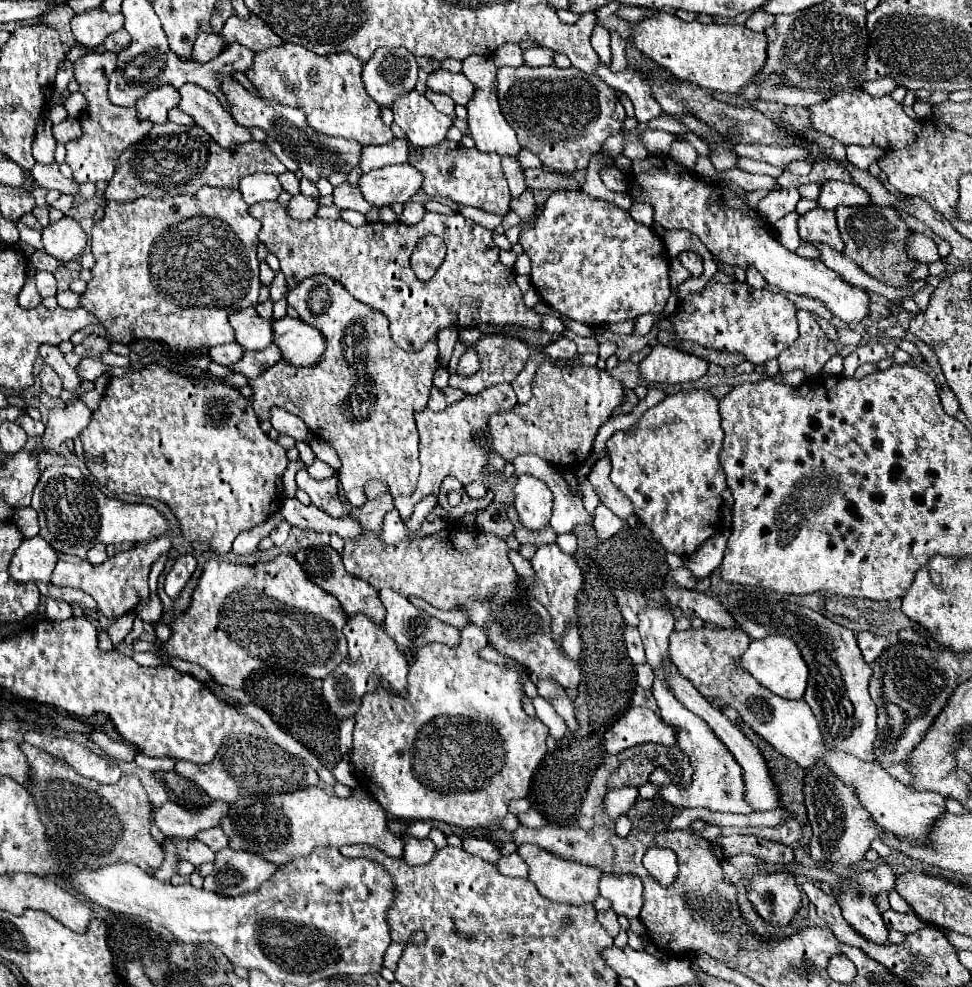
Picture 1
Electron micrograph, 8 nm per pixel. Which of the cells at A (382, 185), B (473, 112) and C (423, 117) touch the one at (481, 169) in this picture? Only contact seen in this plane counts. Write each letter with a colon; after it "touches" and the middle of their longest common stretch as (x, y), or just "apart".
A: touches (420, 172)
B: touches (487, 151)
C: touches (435, 144)

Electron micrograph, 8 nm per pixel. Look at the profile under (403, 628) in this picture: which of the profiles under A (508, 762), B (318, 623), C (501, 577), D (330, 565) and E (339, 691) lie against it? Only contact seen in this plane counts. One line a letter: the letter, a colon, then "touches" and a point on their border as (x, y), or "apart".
A: touches (441, 643)
B: apart
C: touches (394, 590)
D: touches (383, 605)
E: touches (391, 636)

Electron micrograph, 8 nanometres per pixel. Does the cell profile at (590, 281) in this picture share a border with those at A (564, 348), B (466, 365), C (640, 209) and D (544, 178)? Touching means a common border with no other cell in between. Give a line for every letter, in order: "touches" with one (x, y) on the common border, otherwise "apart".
A: apart
B: apart
C: touches (636, 220)
D: touches (566, 189)

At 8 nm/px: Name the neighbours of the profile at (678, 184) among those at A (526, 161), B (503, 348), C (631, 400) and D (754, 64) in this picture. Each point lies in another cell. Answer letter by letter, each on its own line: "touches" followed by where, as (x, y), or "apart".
A: apart
B: apart
C: apart
D: apart

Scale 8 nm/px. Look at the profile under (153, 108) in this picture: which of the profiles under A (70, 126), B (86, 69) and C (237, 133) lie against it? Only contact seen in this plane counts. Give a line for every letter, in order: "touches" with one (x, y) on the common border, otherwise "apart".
A: apart
B: touches (139, 116)
C: touches (179, 96)

